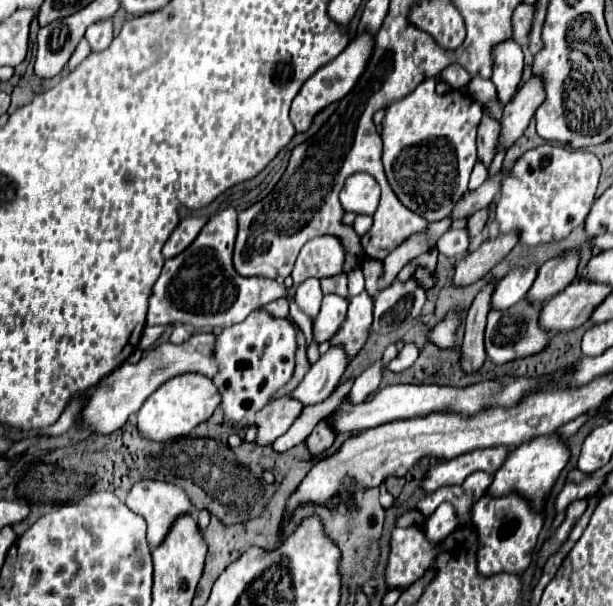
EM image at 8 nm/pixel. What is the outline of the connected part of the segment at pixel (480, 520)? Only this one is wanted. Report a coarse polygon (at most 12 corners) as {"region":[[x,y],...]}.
{"region":[[524,498],[472,508],[478,574],[522,574],[544,514]]}

